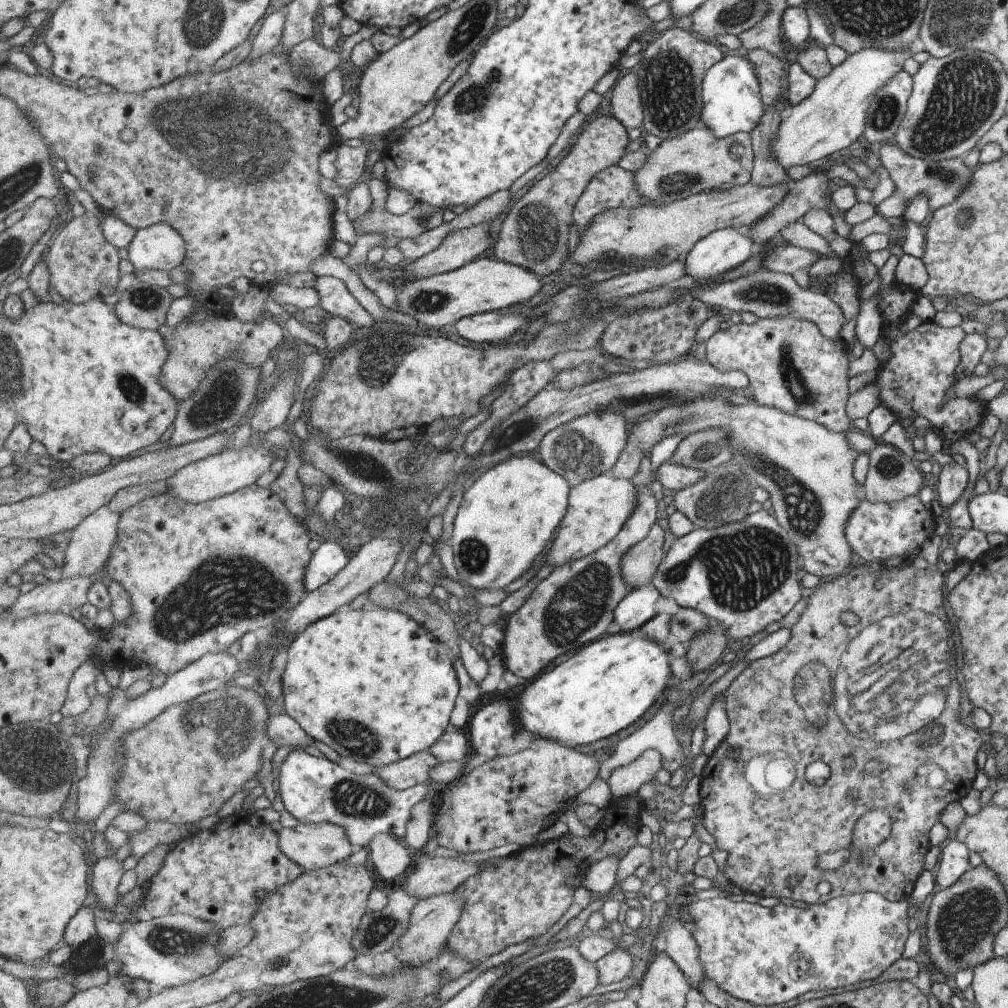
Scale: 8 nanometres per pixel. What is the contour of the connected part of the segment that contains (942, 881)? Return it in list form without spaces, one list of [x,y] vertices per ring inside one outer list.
[[[952,837],[947,839],[938,856],[935,882],[944,889],[952,886],[970,868],[969,854],[963,842]]]

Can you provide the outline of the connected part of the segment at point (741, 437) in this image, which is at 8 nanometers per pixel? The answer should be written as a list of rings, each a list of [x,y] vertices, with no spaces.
[[[725,390],[707,394],[632,422],[627,444],[609,471],[611,476],[631,481],[641,458],[665,436],[687,437],[701,430],[723,428],[729,434],[732,460],[743,477],[767,491],[775,521],[791,540],[803,572],[824,581],[848,570],[853,550],[845,540],[845,522],[861,501],[856,496],[860,484],[853,477],[853,463],[859,454],[846,442],[847,431],[829,432],[815,422],[759,406],[751,398],[745,404],[729,404],[727,395]]]

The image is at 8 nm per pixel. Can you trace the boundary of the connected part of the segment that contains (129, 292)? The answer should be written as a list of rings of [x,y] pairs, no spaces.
[[[135,279],[129,287],[120,289],[116,314],[122,322],[140,330],[159,330],[167,322],[169,308],[175,296],[159,286]]]

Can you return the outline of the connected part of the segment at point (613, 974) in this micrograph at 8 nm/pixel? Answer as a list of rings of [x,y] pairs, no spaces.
[[[614,949],[596,962],[600,968],[600,984],[608,985],[621,981],[627,975],[636,972],[635,962],[639,956],[633,956],[627,949]]]

